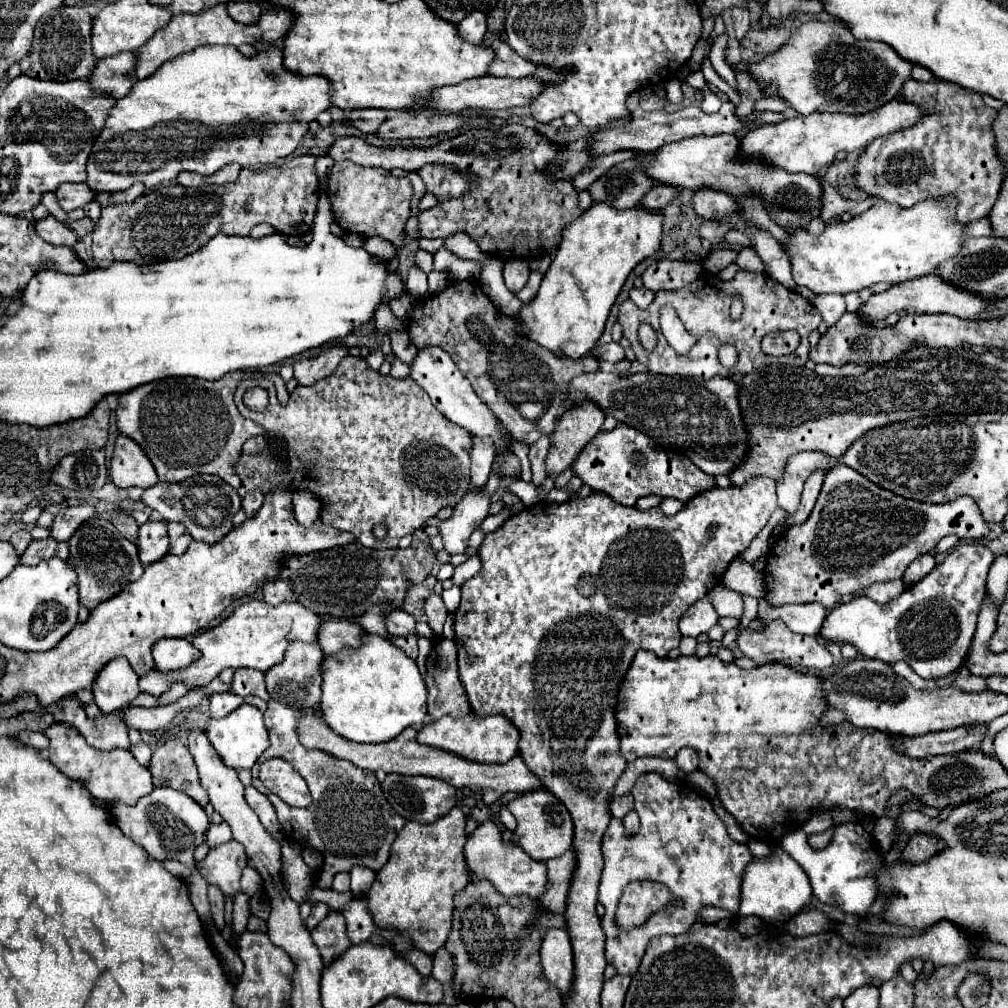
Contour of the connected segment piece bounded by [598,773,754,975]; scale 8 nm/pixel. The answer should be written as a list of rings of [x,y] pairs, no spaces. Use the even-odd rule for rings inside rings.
[[[644,773],[636,781],[632,797],[634,809],[640,815],[640,831],[636,835],[626,835],[620,823],[612,823],[606,829],[606,839],[602,839],[604,869],[598,895],[598,903],[602,903],[606,909],[602,917],[606,959],[620,975],[634,975],[638,971],[652,937],[660,933],[686,933],[694,923],[698,907],[712,905],[730,913],[738,913],[742,875],[746,865],[754,859],[746,845],[730,839],[710,801],[700,797],[700,793],[690,783],[666,781],[658,773]],[[636,879],[658,881],[666,885],[670,889],[672,901],[666,909],[652,913],[644,925],[628,931],[616,925],[616,909],[626,885]]]

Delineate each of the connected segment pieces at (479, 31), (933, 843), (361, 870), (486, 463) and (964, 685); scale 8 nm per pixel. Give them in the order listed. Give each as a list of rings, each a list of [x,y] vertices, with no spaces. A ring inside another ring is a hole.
[[[472,11],[470,15],[466,15],[466,19],[462,19],[458,23],[458,33],[468,41],[468,43],[482,43],[484,33],[488,27],[488,15],[484,11]]]
[[[914,835],[908,849],[900,855],[902,863],[924,863],[946,849],[946,843],[936,835]]]
[[[356,865],[356,867],[352,867],[350,869],[350,877],[352,877],[352,887],[350,887],[350,891],[354,893],[354,895],[364,895],[368,889],[370,889],[370,885],[374,883],[374,871],[372,869],[368,869],[368,867],[360,867],[360,865]]]
[[[478,439],[472,441],[472,485],[482,487],[486,485],[488,473],[494,463],[494,447],[490,443],[478,443]]]
[[[964,661],[964,663],[954,671],[954,681],[950,683],[950,687],[962,689],[962,691],[982,691],[982,689],[988,687],[988,677],[980,677],[980,675],[970,673],[968,661]]]

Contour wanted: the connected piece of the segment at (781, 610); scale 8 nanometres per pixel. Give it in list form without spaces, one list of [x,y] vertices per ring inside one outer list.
[[[760,599],[760,611],[758,617],[764,625],[768,625],[774,619],[782,619],[790,631],[802,633],[802,635],[820,635],[822,623],[824,623],[824,609],[818,603],[808,605],[786,605],[786,607],[766,607],[766,601]]]

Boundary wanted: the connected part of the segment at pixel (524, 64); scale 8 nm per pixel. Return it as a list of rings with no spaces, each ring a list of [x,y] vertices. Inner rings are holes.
[[[496,39],[496,41],[486,41],[484,45],[492,47],[498,55],[498,61],[488,71],[494,77],[528,77],[538,69],[536,63],[526,61],[520,55],[514,55],[514,51],[510,49],[510,45],[506,45],[506,41]]]

